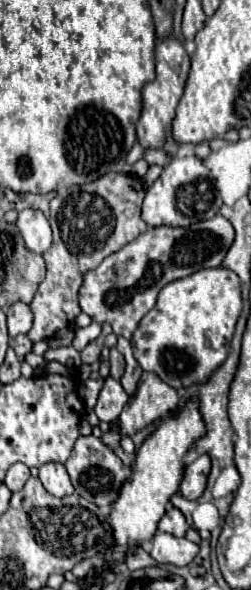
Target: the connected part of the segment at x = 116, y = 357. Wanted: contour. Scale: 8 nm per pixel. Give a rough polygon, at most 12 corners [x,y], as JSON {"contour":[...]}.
{"contour":[[115,347],[109,353],[111,377],[119,381],[125,359]]}

